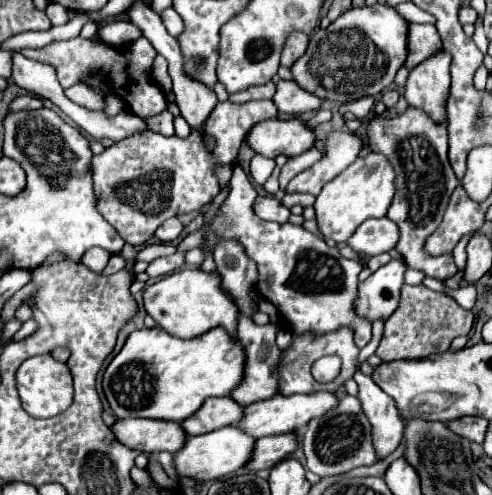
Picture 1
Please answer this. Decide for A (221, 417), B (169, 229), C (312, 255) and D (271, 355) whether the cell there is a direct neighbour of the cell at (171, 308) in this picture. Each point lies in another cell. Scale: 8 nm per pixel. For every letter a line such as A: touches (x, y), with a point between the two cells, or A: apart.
A: apart
B: apart
C: touches (171, 272)
D: touches (236, 324)

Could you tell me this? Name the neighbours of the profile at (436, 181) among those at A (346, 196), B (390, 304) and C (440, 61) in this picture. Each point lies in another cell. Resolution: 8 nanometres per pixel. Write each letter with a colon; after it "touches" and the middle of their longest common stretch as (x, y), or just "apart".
A: touches (394, 176)
B: touches (404, 261)
C: touches (427, 115)

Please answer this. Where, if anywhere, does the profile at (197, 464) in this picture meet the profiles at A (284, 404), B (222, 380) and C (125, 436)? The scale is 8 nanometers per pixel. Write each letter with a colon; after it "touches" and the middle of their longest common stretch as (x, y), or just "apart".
A: touches (246, 432)
B: apart
C: touches (184, 446)

